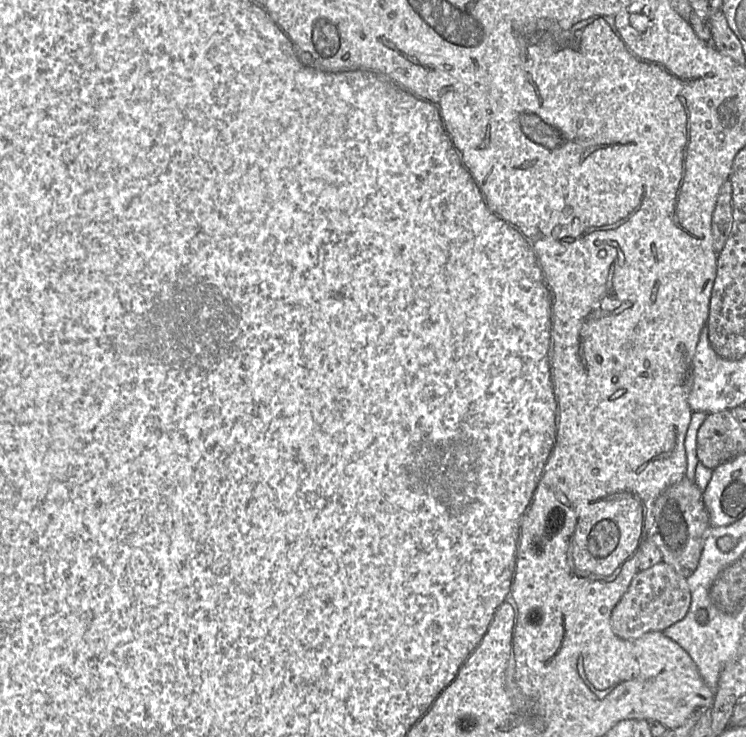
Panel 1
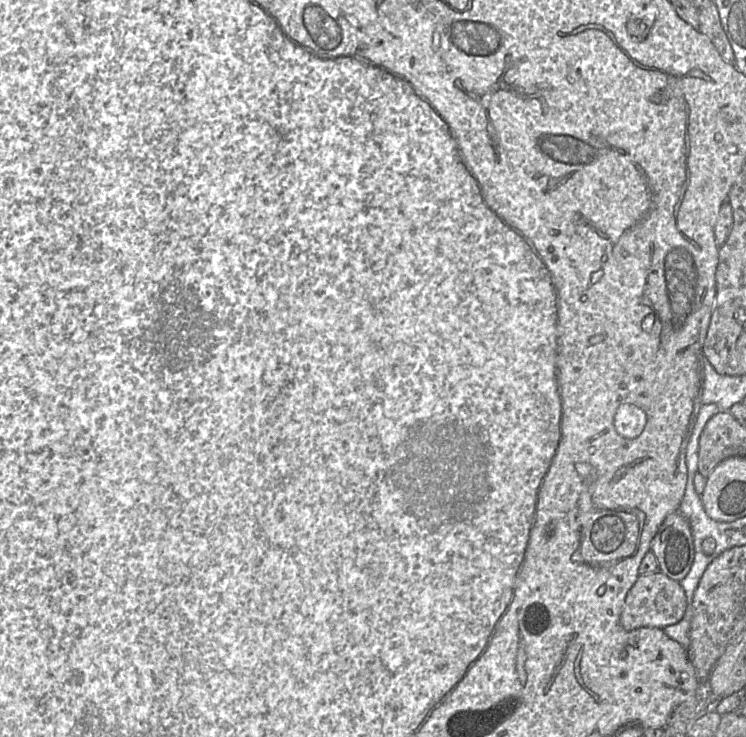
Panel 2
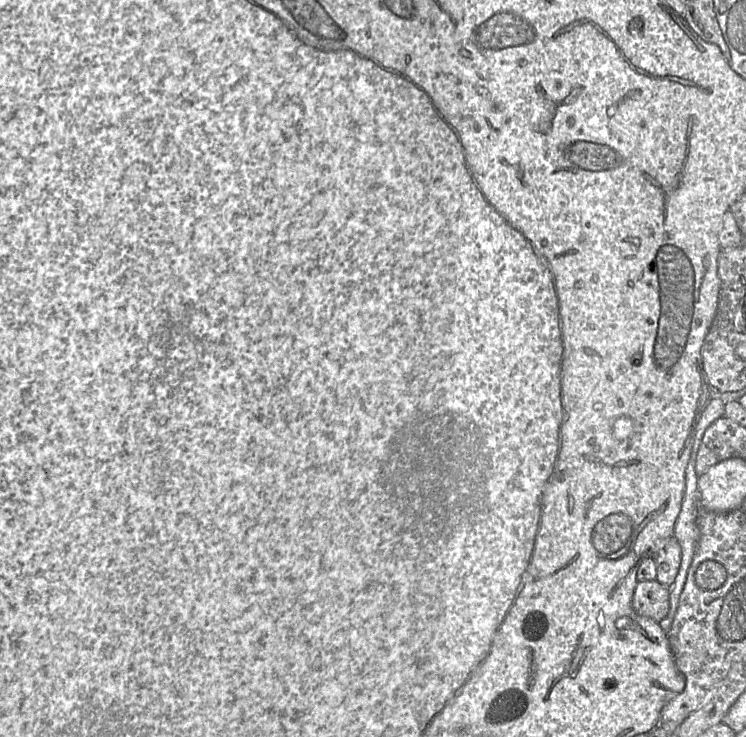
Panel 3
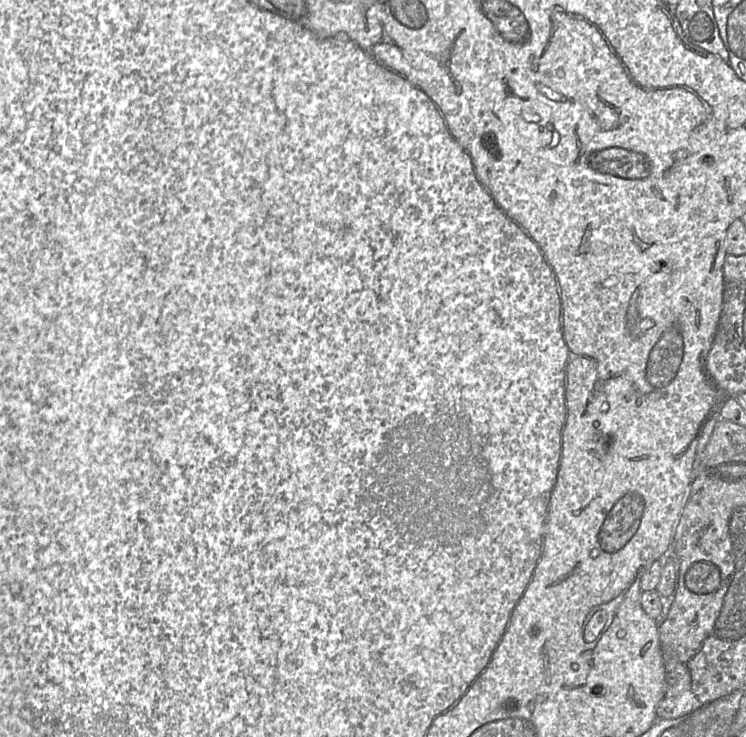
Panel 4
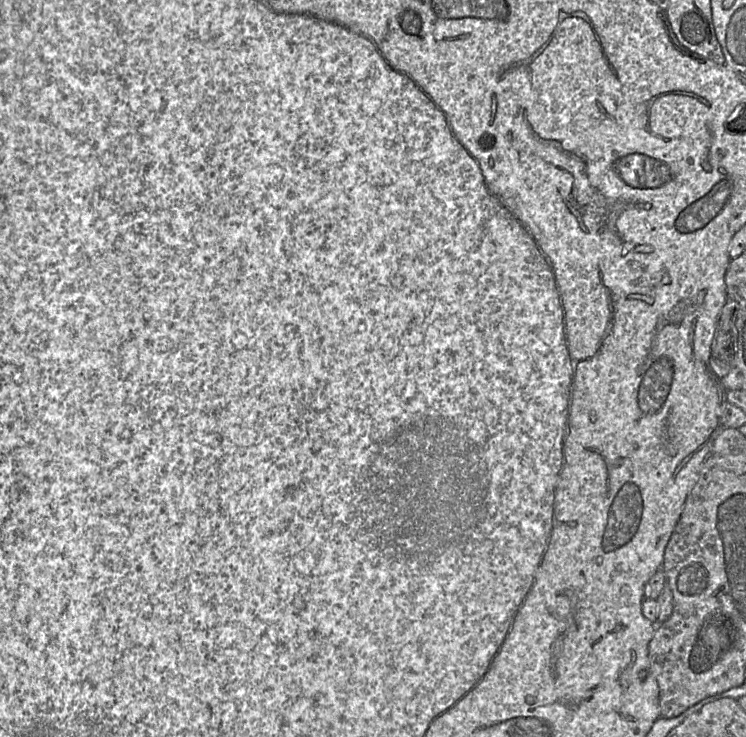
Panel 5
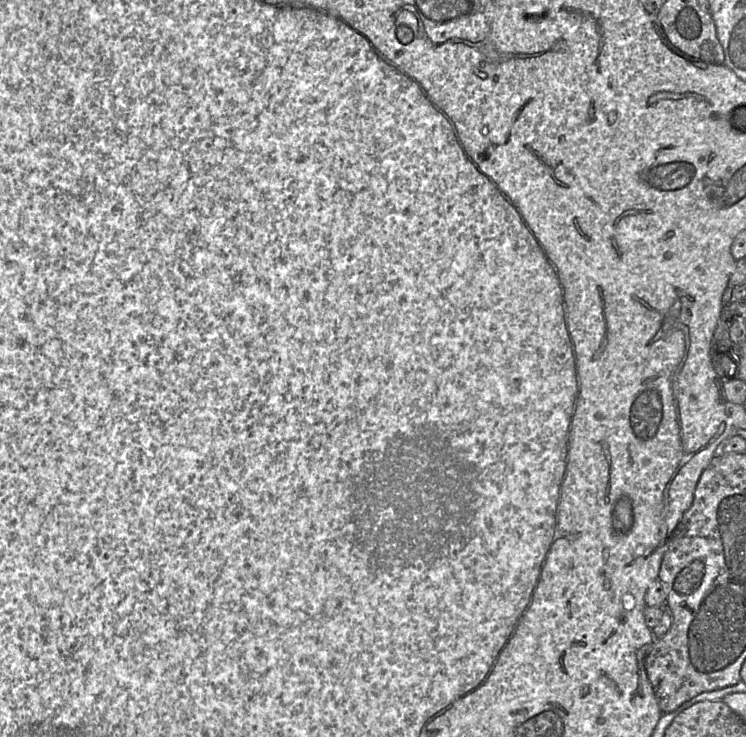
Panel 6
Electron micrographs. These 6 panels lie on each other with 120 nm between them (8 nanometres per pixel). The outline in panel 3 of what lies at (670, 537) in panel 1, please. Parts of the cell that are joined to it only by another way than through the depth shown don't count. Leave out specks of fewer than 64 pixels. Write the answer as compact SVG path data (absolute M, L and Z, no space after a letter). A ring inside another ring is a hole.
M673 536L665 541L652 557L656 563L656 580L670 587L677 576L681 564L681 546Z

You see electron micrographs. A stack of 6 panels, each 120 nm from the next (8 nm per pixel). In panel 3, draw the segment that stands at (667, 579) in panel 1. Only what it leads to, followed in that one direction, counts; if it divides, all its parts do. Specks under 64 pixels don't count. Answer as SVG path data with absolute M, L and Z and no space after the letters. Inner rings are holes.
M656 579L638 581L632 597L632 606L637 614L658 623L669 611L669 589Z

